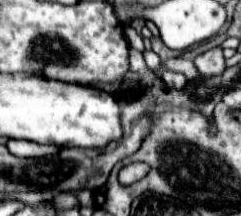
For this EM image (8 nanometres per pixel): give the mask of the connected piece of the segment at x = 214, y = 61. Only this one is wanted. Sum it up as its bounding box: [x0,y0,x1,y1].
[193,48,225,76]

